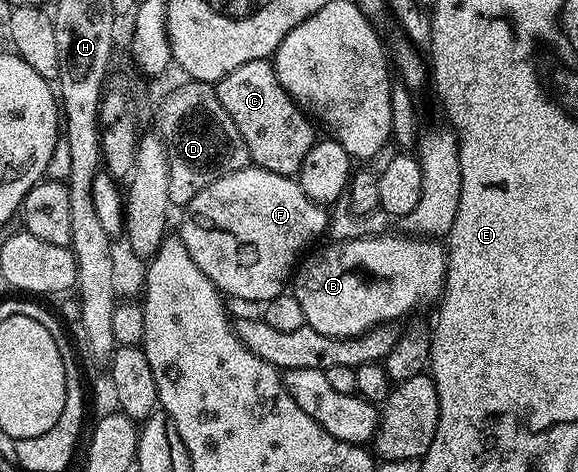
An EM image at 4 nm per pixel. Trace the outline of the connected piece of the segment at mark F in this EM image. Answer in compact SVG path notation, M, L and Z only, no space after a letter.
M248 165L240 171L222 175L201 189L201 193L187 203L185 214L187 216L180 221L177 235L185 249L189 249L189 257L193 257L197 269L201 269L201 273L205 273L224 296L232 295L247 303L262 305L284 294L301 256L316 242L314 239L319 234L322 236L326 232L329 211L324 204L314 203L292 176L269 173Z

